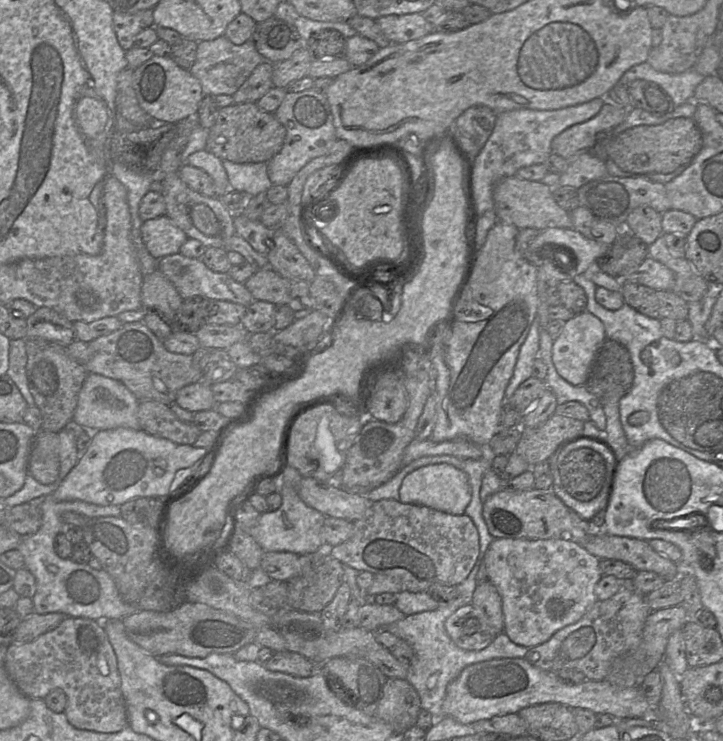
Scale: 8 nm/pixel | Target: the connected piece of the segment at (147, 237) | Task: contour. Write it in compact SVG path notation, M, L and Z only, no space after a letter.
M164 214L143 221L141 238L148 252L159 260L164 256L179 252L188 236Z

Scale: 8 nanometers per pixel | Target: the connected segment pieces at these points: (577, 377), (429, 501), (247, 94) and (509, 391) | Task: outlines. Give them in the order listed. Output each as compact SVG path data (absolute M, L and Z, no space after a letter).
M590 312L575 314L554 337L553 363L558 373L572 385L586 385L595 356L605 340L603 322Z
M447 463L422 466L409 473L399 489L399 501L424 505L450 514L464 514L471 500L468 475Z
M263 61L233 94L234 104L256 103L272 87L273 64Z
M537 312L537 317L534 319L531 328L529 330L528 336L524 343L522 344L520 348L520 352L518 355L518 359L514 368L513 376L505 390L505 399L510 402L510 398L513 396L514 392L516 389L528 378L532 377L532 368L533 368L533 363L535 358L538 356L538 351L539 351L539 346L540 346L540 324L539 324L539 319L538 319L538 312Z

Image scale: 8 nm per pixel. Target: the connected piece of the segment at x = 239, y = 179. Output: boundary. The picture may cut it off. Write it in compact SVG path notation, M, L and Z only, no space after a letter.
M222 160L222 165L227 173L232 189L256 196L261 192L267 192L273 184L267 173L268 162L258 163L233 163Z

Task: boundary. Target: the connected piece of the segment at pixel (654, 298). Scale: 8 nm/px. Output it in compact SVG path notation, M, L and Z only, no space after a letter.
M624 282L621 289L624 303L641 314L661 320L687 320L689 303L672 290L653 289L634 282Z

